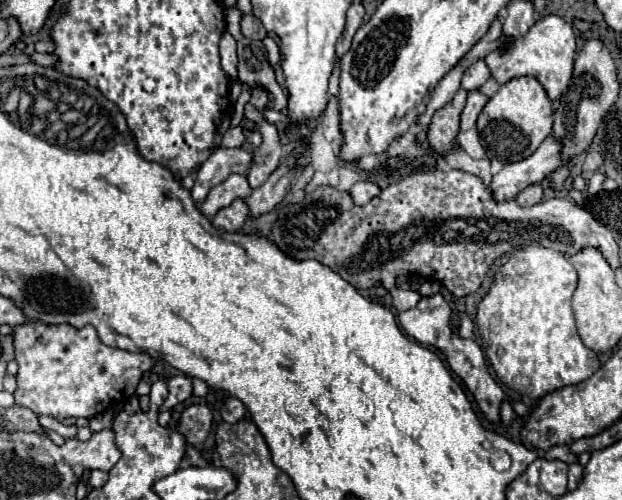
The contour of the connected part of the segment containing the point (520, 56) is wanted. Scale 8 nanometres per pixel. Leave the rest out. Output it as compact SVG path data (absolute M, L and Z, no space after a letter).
M542 17L530 27L528 35L512 41L512 47L506 53L502 53L500 49L490 53L486 57L486 63L492 71L492 77L498 83L508 83L510 79L522 77L522 75L536 77L546 89L548 97L554 101L554 99L560 99L570 85L574 55L576 55L576 37L572 27L562 17Z

